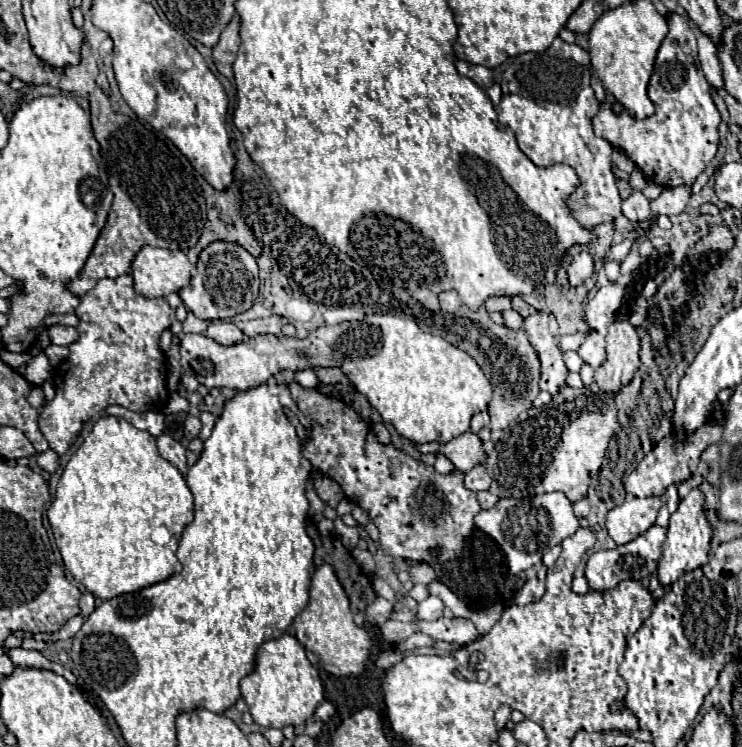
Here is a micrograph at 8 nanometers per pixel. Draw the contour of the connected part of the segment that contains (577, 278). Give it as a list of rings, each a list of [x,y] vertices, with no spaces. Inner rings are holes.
[[[586,250],[578,252],[574,258],[572,258],[572,264],[568,268],[568,276],[566,276],[566,284],[568,286],[580,286],[590,274],[592,274],[592,268],[594,268],[594,256]]]

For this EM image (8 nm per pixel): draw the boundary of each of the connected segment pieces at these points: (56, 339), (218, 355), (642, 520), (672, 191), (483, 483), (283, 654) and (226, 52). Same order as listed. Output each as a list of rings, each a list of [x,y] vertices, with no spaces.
[[[50,326],[48,328],[48,336],[50,336],[52,344],[70,346],[78,338],[78,332],[72,326]]]
[[[372,314],[372,322],[342,322],[336,326],[326,326],[314,330],[308,338],[276,338],[262,334],[250,340],[244,340],[234,346],[222,346],[204,334],[186,334],[180,342],[182,368],[206,388],[234,388],[248,390],[266,383],[271,376],[283,370],[304,370],[316,366],[340,366],[348,380],[356,386],[360,394],[368,398],[372,408],[380,412],[384,422],[390,422],[400,436],[424,444],[424,442],[448,442],[470,428],[470,418],[476,412],[482,412],[492,398],[492,384],[476,364],[476,360],[452,346],[440,336],[426,334],[418,328],[414,320],[406,320],[394,314]]]
[[[626,496],[626,500],[612,508],[606,516],[608,534],[616,544],[628,544],[640,534],[644,534],[650,526],[654,526],[660,506],[666,504],[664,496],[648,496],[636,498]]]
[[[678,186],[678,188],[664,188],[662,194],[650,202],[652,208],[652,216],[644,222],[636,224],[636,230],[642,230],[644,234],[648,234],[654,226],[658,216],[674,216],[680,214],[686,206],[686,202],[690,200],[690,188],[688,186]]]
[[[476,466],[476,468],[472,468],[470,472],[466,472],[464,484],[466,484],[468,490],[480,492],[480,490],[488,490],[488,488],[490,488],[492,478],[488,476],[488,472],[486,472],[484,466]]]
[[[292,634],[268,640],[258,648],[254,670],[240,682],[242,698],[256,724],[266,728],[284,728],[286,724],[298,726],[312,718],[316,706],[324,700],[324,686],[318,670],[306,658],[302,644]]]
[[[234,16],[234,20],[222,30],[218,44],[214,46],[214,64],[218,68],[218,72],[222,76],[226,76],[228,80],[232,80],[232,64],[236,60],[236,52],[238,52],[238,44],[240,44],[240,36],[238,36],[238,18]]]

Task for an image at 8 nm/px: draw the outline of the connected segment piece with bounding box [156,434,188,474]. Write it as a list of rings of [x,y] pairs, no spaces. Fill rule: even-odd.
[[[162,434],[158,440],[158,450],[160,450],[160,454],[162,454],[162,458],[166,458],[170,464],[174,464],[182,474],[186,474],[186,456],[184,456],[184,452],[186,452],[186,448],[178,442],[178,440],[174,440],[174,438],[170,438],[168,434]]]

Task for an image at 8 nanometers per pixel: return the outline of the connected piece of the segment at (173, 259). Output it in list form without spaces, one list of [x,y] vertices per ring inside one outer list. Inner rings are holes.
[[[144,246],[132,260],[130,276],[136,292],[158,298],[184,288],[192,278],[192,264],[182,250]]]

